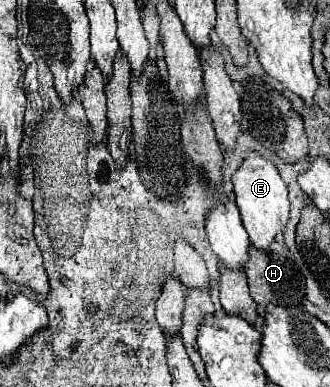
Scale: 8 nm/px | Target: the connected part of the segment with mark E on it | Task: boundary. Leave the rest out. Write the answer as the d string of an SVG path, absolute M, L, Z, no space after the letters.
M250 153L242 167L232 177L234 181L234 193L236 193L236 205L242 215L244 229L250 237L250 243L258 247L260 251L268 251L270 245L276 241L280 233L284 233L286 223L290 219L290 203L288 203L288 189L282 181L278 169L266 161L264 157Z

